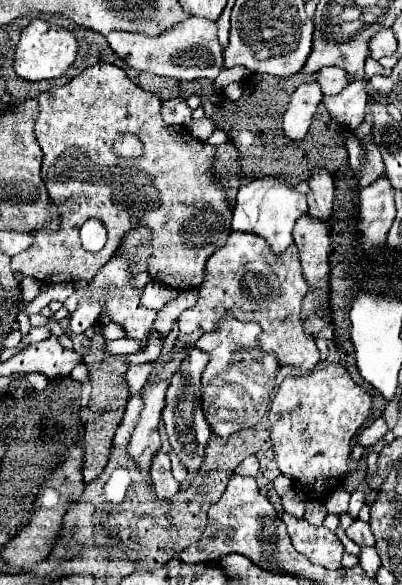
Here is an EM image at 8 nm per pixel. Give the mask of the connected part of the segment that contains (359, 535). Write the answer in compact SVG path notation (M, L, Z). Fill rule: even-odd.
M354 520L352 526L346 530L346 534L348 534L348 538L354 540L358 546L374 546L374 534L372 534L368 522Z

